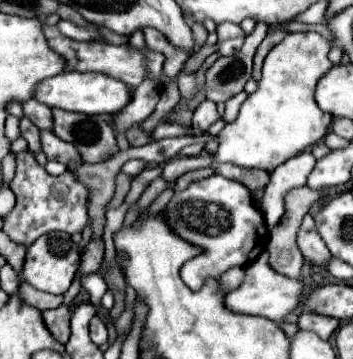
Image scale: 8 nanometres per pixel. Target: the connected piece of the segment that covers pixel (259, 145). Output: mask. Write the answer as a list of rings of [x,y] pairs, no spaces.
[[[296,32],[286,34],[286,38],[268,52],[258,90],[246,98],[238,118],[218,134],[220,146],[214,154],[218,164],[230,162],[242,168],[272,172],[278,164],[294,158],[326,136],[332,116],[322,112],[314,102],[314,88],[332,68],[328,50],[330,44],[320,34]]]

